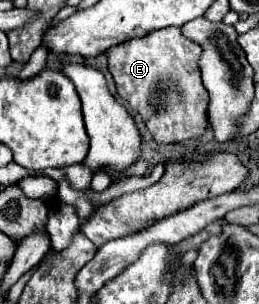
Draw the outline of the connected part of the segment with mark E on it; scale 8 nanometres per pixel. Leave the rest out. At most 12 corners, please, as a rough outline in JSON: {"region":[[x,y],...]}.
{"region":[[162,28],[108,50],[156,144],[208,128],[202,48]]}

